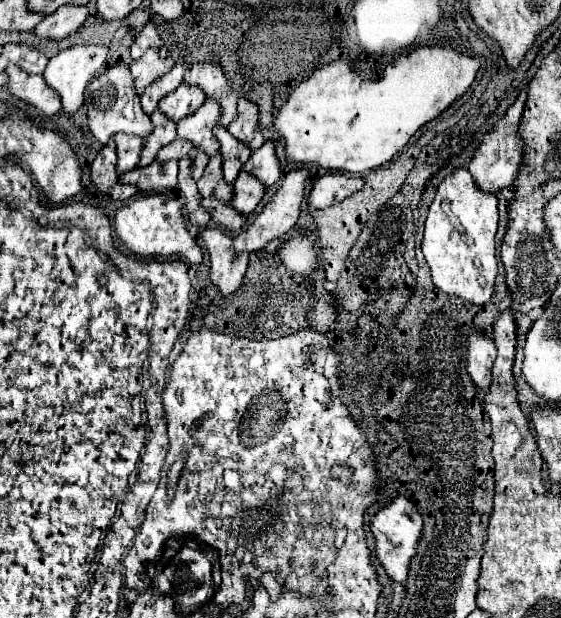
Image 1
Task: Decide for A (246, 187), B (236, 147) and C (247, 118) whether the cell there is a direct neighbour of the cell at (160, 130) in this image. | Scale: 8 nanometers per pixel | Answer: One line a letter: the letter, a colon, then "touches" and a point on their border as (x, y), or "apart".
A: apart
B: apart
C: apart

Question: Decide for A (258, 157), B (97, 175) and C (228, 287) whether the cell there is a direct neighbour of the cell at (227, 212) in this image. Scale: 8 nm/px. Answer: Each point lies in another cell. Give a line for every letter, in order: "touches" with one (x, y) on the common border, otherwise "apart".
A: apart
B: apart
C: touches (218, 227)

